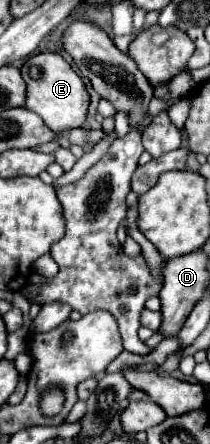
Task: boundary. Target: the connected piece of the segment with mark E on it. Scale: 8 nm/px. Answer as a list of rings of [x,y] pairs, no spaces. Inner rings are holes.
[[[37,53],[25,61],[21,67],[21,75],[27,83],[27,103],[25,107],[33,113],[37,113],[43,123],[55,131],[63,133],[75,127],[83,127],[87,119],[87,107],[89,107],[89,93],[83,83],[83,79],[71,69],[71,65],[59,55],[59,53]]]

